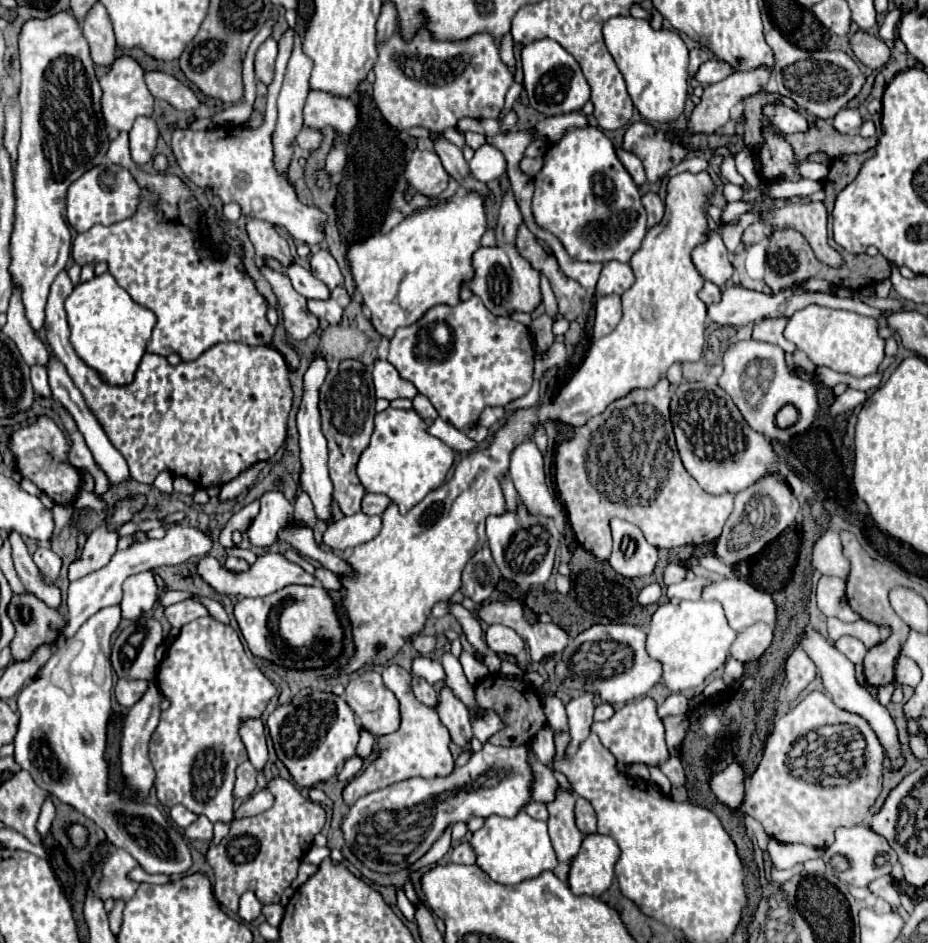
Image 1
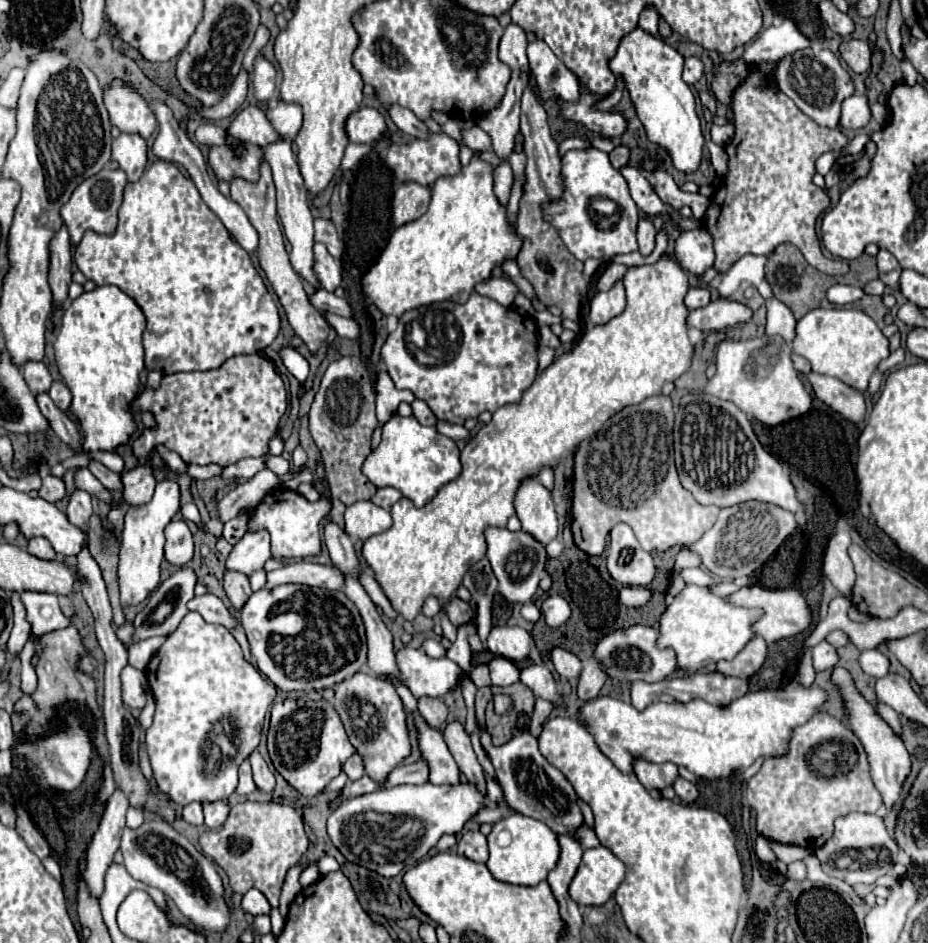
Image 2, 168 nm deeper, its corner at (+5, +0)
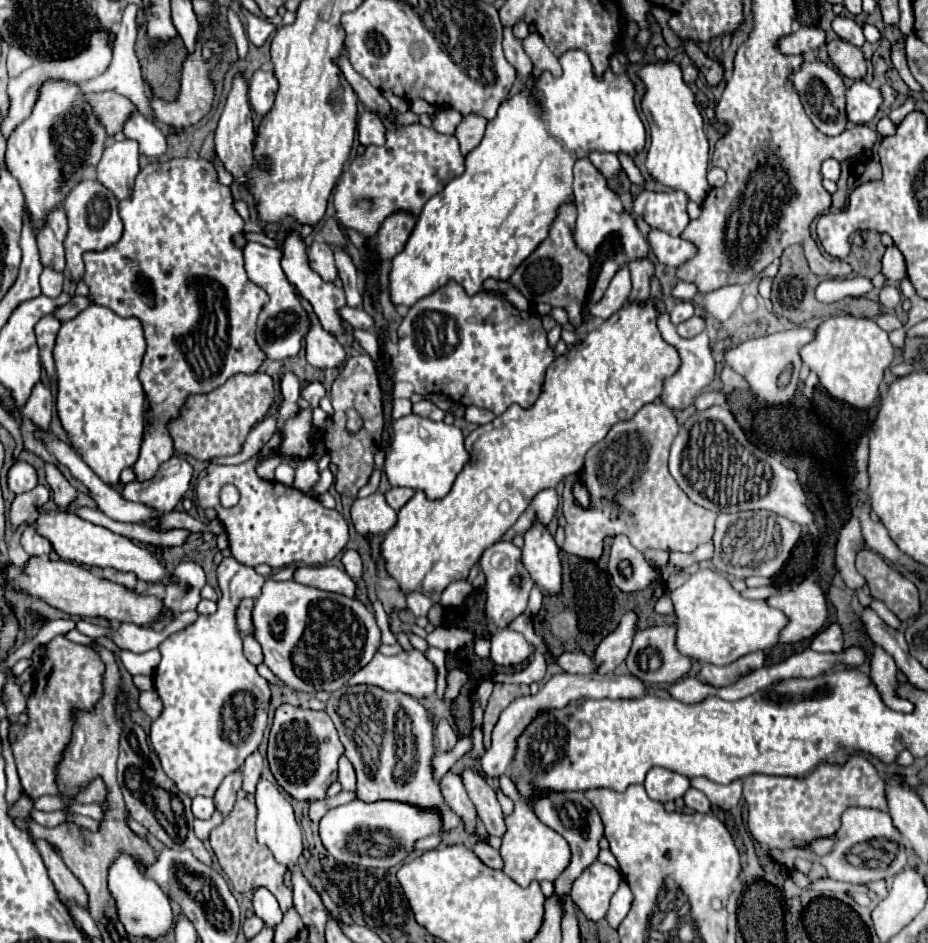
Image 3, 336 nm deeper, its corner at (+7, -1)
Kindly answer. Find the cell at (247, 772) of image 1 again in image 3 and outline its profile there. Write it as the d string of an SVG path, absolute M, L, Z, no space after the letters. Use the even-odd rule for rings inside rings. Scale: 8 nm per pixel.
M255 752L245 760L245 764L241 768L241 772L243 772L243 790L247 790L249 794L255 794L255 786L257 786L257 780L261 776L261 770L263 770L263 758L261 758L259 752Z

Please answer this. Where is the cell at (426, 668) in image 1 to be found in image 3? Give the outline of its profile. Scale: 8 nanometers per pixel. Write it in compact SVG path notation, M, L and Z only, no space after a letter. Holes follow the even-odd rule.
M411 650L411 652L399 652L395 656L383 656L377 652L375 658L367 666L363 666L357 674L353 674L349 684L351 686L353 684L375 684L389 692L403 692L413 698L429 698L435 694L435 680L437 680L435 666L423 656L423 652Z

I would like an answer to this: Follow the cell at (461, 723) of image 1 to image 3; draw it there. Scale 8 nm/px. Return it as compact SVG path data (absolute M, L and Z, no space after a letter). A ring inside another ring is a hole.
M469 768L463 772L463 784L471 802L477 806L477 814L485 824L489 836L501 838L505 834L505 816L493 788L485 782L485 778L481 778L477 772L471 772Z

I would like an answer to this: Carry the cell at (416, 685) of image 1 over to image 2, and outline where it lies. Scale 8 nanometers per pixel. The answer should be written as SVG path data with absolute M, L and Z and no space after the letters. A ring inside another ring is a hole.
M425 695L423 699L419 699L419 713L431 727L443 727L447 723L447 707L441 699Z

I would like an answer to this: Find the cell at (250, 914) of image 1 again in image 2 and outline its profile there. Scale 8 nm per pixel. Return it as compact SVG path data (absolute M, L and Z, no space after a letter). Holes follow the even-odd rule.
M249 889L241 899L241 909L243 909L243 913L251 913L251 915L263 915L263 913L269 915L271 905L261 891Z

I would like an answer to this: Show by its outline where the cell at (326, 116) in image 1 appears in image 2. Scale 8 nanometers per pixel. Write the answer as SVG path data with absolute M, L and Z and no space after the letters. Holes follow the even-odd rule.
M361 107L359 111L351 113L345 123L345 131L351 143L371 143L383 131L387 131L383 115L373 107Z

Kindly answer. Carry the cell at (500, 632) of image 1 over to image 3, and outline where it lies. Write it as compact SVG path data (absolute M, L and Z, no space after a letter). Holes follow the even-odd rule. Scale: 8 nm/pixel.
M499 630L491 638L491 660L499 666L521 664L531 656L531 646L523 638L523 634L515 630Z

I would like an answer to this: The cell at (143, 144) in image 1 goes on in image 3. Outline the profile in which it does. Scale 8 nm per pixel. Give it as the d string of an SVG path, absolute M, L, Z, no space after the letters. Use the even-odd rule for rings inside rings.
M113 142L105 148L97 164L97 182L113 192L117 200L127 200L133 194L133 182L139 172L137 142Z

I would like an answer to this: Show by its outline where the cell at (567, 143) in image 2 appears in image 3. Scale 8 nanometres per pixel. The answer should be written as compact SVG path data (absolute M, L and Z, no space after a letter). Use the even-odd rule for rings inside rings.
M593 152L589 156L589 160L593 162L593 166L605 176L605 178L613 178L621 172L621 164L617 160L615 154L601 154L601 152Z

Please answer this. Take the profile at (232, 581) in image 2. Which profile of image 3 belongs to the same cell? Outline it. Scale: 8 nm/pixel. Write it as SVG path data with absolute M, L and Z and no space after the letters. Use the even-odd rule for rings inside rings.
M245 598L237 610L237 626L243 634L253 636L253 622L251 622L251 610L253 610L253 600Z

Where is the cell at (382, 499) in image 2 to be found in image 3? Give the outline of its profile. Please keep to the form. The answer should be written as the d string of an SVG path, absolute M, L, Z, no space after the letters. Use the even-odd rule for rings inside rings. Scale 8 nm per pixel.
M391 488L389 492L387 492L387 504L393 508L393 510L401 510L407 502L409 502L409 498L415 494L415 490L413 488Z

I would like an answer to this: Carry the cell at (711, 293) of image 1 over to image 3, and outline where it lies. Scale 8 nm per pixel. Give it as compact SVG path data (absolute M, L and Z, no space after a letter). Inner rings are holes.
M677 302L671 310L671 322L677 326L693 316L693 304L691 302Z

